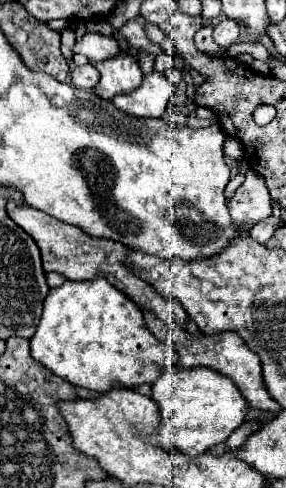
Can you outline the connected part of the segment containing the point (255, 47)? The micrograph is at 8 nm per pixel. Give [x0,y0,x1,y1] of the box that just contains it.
[224,41,270,61]

